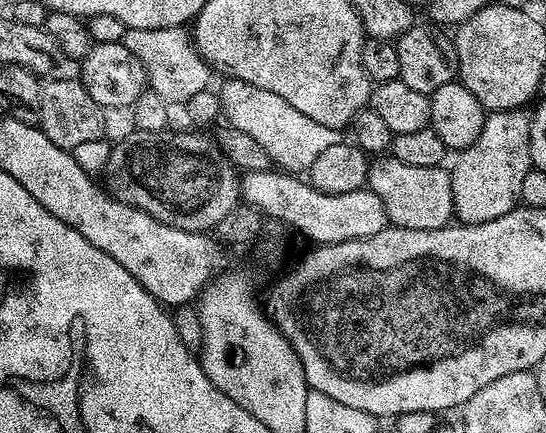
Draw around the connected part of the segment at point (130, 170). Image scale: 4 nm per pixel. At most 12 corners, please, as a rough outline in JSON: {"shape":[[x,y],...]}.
{"shape":[[200,129],[136,131],[102,176],[118,201],[211,232],[241,172]]}

